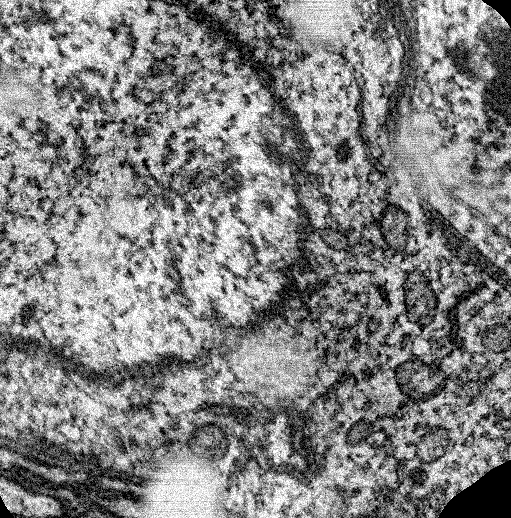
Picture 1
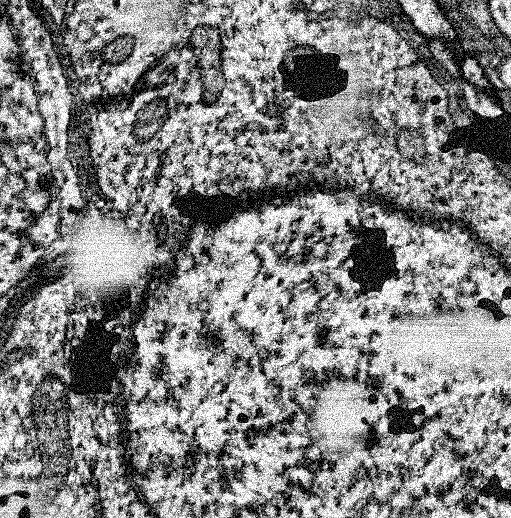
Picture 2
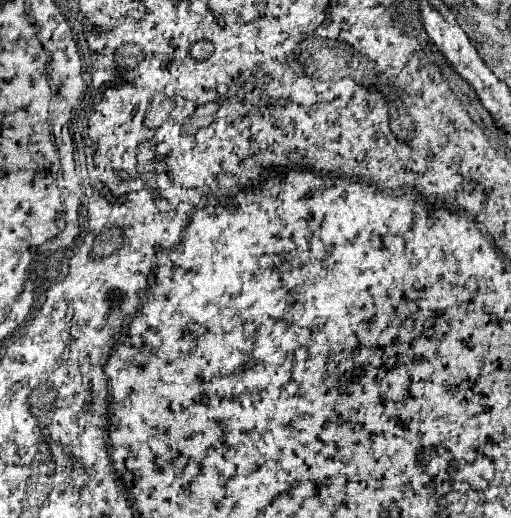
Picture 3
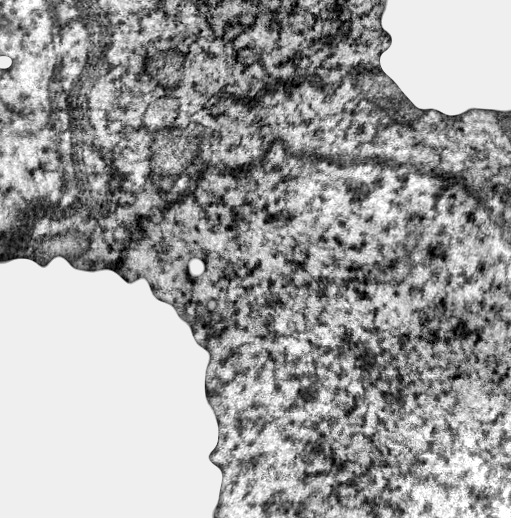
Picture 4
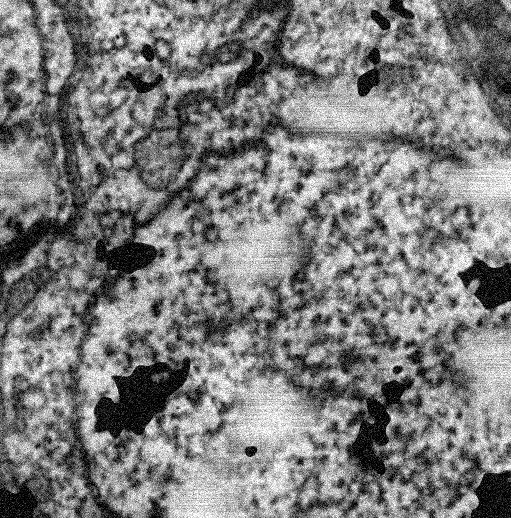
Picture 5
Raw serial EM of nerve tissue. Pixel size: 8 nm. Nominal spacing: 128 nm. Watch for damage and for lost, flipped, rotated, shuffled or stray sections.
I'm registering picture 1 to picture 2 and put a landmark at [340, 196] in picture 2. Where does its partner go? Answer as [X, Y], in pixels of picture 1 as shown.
[244, 357]

